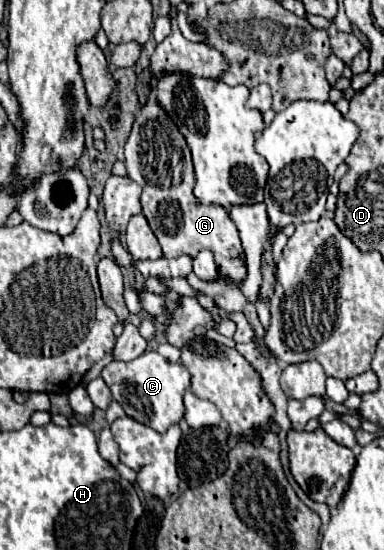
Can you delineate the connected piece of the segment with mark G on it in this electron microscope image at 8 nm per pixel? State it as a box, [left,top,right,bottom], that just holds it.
[125,98,247,282]

